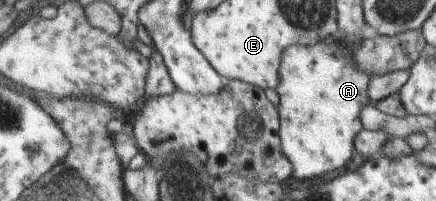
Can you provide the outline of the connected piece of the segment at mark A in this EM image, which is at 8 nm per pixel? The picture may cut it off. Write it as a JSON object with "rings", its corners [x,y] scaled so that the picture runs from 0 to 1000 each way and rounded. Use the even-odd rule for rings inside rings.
{"rings":[[[761,179],[720,224],[674,224],[647,303],[647,423],[635,423],[644,522],[644,692],[649,746],[672,806],[674,891],[711,900],[784,841],[817,736],[817,682],[835,642],[828,552],[849,522],[846,413],[853,383],[819,328],[814,264]]]}

